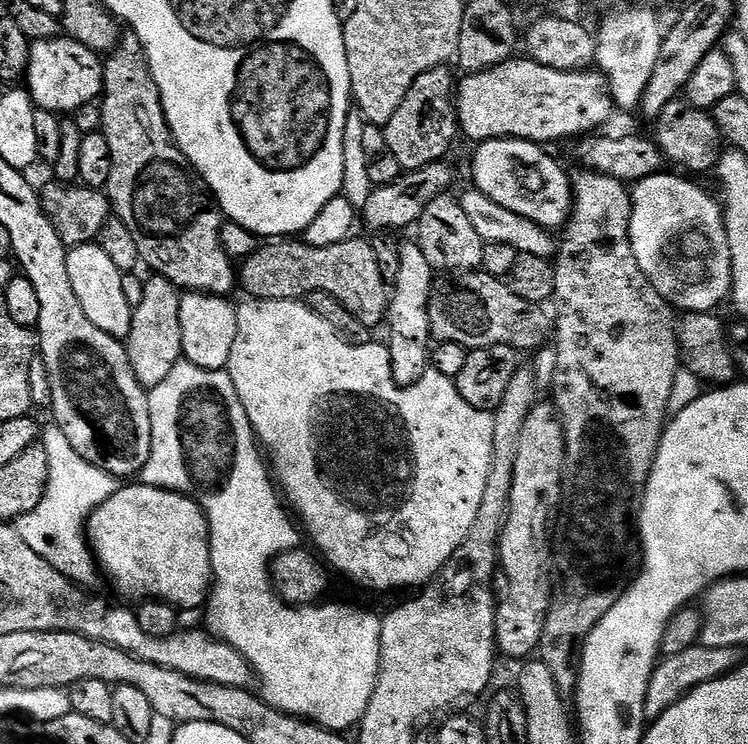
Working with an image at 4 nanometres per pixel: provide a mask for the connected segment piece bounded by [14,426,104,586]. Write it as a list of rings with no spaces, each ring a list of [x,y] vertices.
[[[55,426],[45,427],[42,432],[42,443],[46,450],[46,458],[50,458],[50,478],[46,482],[46,494],[42,502],[30,514],[22,514],[14,521],[16,533],[54,570],[58,570],[65,578],[77,586],[96,584],[102,577],[102,569],[89,545],[86,535],[88,519],[98,506],[102,506],[104,496],[92,496],[92,476],[94,469],[74,446],[70,446],[70,438],[62,434]]]

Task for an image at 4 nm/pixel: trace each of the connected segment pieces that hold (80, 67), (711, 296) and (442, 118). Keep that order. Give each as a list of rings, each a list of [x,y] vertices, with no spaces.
[[[37,40],[30,50],[26,91],[37,109],[57,114],[74,114],[78,106],[93,99],[102,88],[102,60],[77,40]]]
[[[657,174],[639,181],[631,189],[632,217],[628,237],[642,266],[642,274],[650,278],[654,290],[666,298],[673,309],[685,312],[712,312],[720,303],[729,299],[732,290],[732,259],[730,242],[726,238],[726,226],[721,205],[708,192],[691,184],[683,175]]]
[[[441,66],[426,70],[406,90],[406,98],[398,110],[394,110],[394,118],[385,124],[384,137],[386,146],[390,146],[390,154],[398,158],[401,169],[411,170],[441,163],[444,156],[452,148],[456,136],[460,132],[460,122],[456,118],[457,77],[452,77],[451,67]]]

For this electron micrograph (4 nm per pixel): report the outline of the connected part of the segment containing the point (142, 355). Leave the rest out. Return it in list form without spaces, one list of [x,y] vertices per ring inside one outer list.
[[[149,275],[144,280],[142,302],[132,309],[132,325],[126,338],[128,361],[146,390],[154,389],[174,370],[174,366],[184,355],[182,329],[179,322],[181,289],[174,287],[165,276]]]

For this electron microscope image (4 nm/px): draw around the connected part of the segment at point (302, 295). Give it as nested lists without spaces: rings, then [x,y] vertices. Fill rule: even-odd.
[[[284,238],[279,242],[261,243],[260,249],[250,258],[246,258],[238,268],[238,284],[248,291],[247,295],[253,300],[304,300],[310,294],[321,292],[330,294],[330,298],[338,298],[358,322],[362,322],[373,330],[379,329],[385,323],[388,314],[390,286],[378,271],[378,258],[374,258],[374,250],[367,239],[356,240],[349,238],[334,246],[310,246],[300,238]]]

